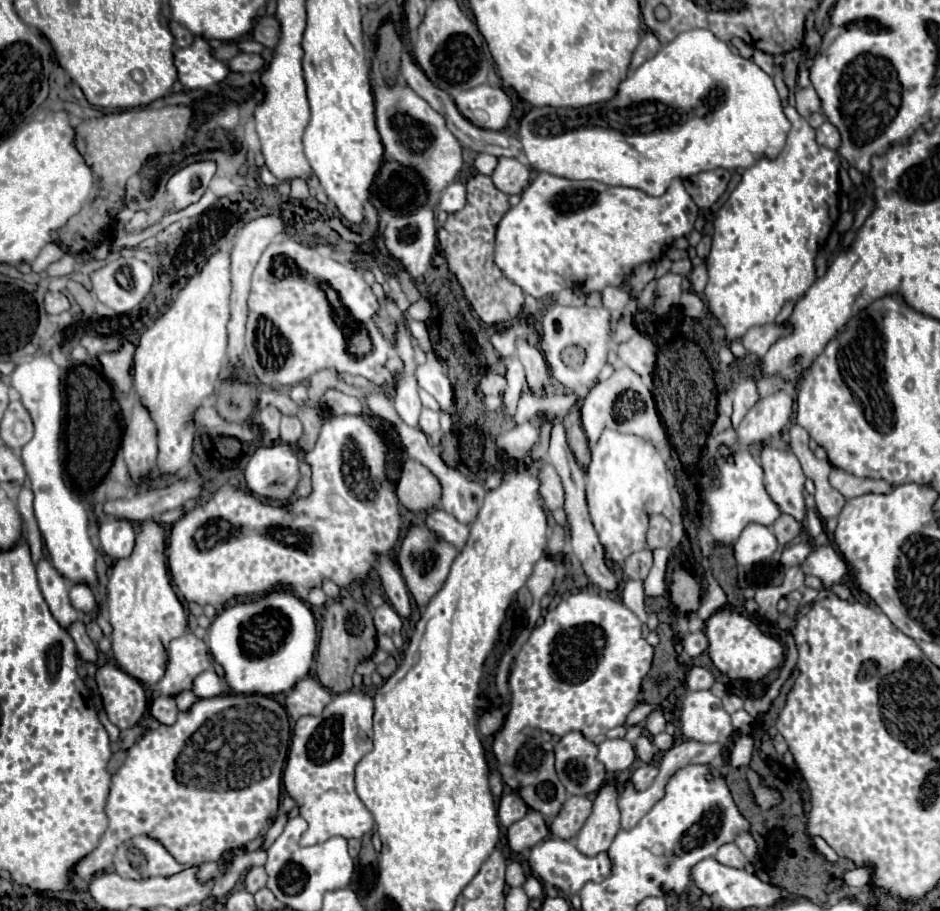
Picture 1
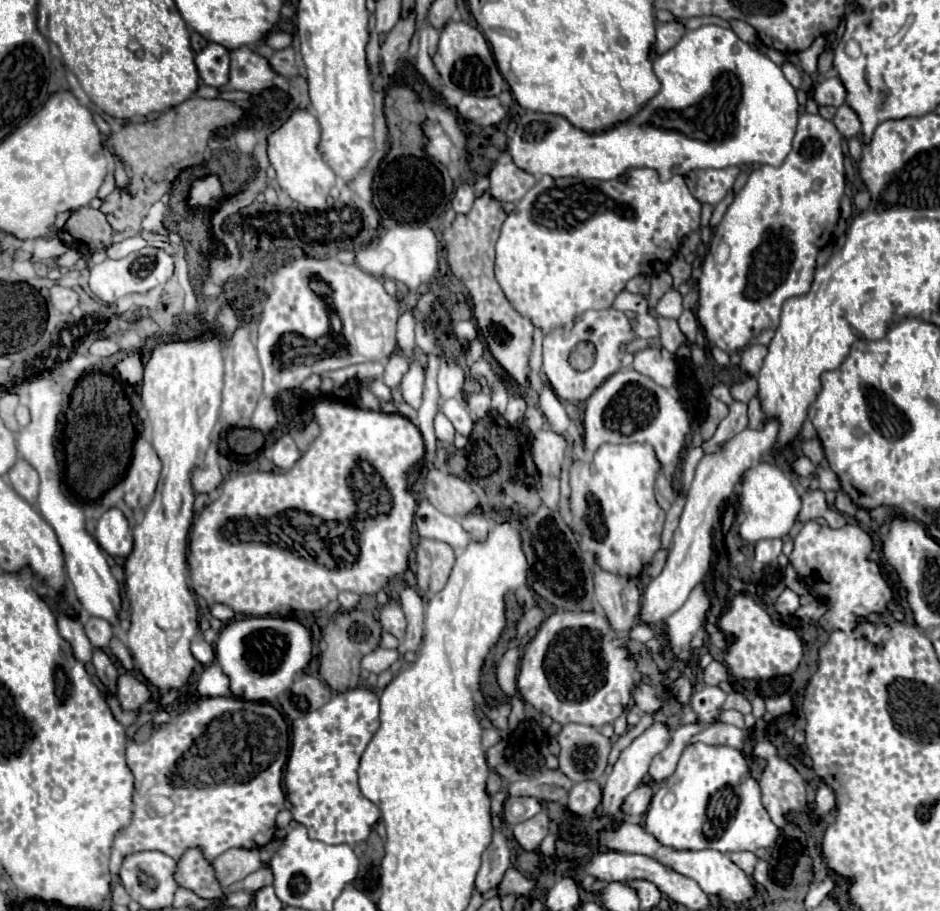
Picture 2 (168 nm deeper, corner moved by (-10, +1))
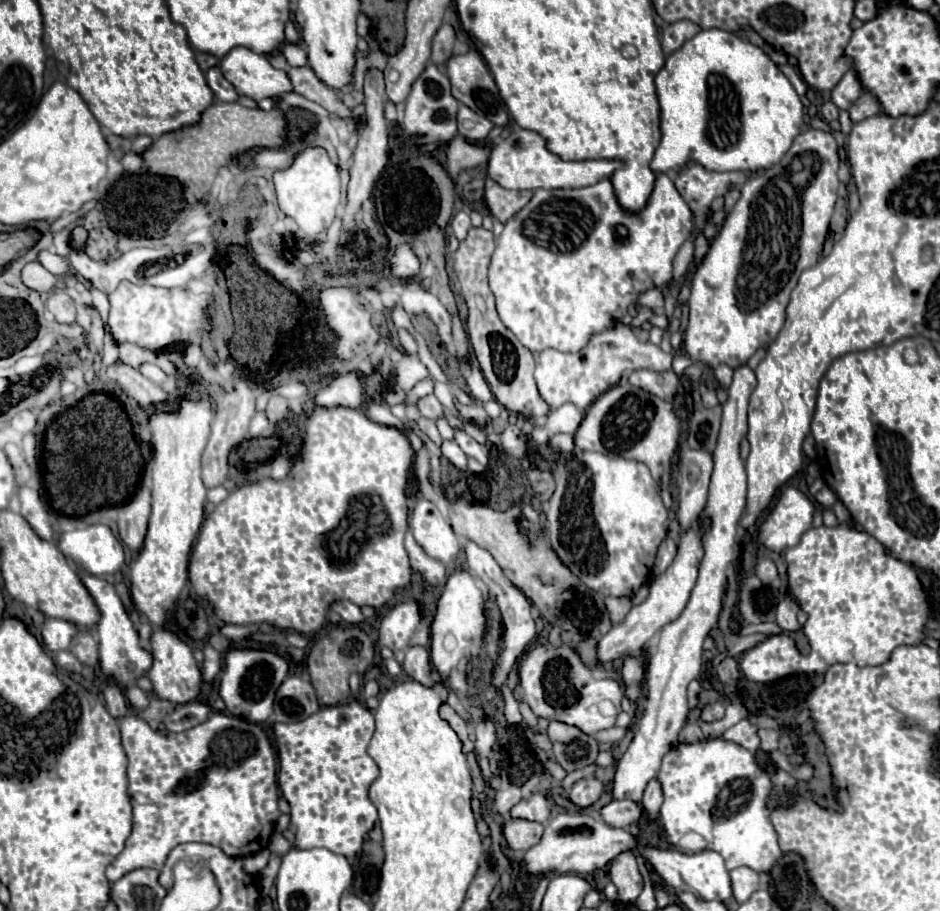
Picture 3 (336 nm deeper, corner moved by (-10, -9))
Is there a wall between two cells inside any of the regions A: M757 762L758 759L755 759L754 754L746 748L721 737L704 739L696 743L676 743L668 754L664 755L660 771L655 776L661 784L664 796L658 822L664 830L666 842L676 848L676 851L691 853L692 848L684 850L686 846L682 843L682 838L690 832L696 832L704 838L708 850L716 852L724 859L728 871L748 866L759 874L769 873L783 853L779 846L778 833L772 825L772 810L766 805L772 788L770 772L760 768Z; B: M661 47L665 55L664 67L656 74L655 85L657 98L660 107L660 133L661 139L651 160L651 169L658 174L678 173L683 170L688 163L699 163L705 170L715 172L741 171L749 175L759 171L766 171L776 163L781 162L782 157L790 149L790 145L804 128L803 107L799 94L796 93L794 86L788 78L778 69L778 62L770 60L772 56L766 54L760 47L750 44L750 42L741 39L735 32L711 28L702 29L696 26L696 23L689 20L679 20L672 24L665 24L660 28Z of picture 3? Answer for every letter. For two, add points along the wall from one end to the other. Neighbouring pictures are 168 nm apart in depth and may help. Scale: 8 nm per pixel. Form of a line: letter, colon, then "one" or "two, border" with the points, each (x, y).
A: one
B: two, border (702, 30), (698, 31), (665, 57)

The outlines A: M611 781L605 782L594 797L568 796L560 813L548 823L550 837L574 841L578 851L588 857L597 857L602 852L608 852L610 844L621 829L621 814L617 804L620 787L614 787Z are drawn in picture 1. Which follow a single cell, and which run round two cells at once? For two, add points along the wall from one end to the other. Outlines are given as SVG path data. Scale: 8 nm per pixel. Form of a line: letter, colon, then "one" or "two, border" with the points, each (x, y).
A: two, border (592, 797), (592, 810), (575, 835), (574, 840)

